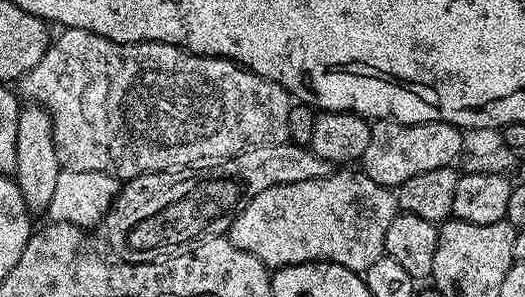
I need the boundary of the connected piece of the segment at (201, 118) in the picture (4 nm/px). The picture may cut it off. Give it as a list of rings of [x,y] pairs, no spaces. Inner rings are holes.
[[[64,28],[61,33],[57,40],[55,37],[49,43],[42,62],[38,62],[34,70],[20,77],[18,92],[25,101],[40,104],[52,116],[54,154],[63,171],[90,170],[110,174],[121,182],[127,182],[136,176],[144,176],[148,172],[184,170],[189,166],[199,165],[201,162],[228,160],[246,151],[247,148],[289,143],[288,131],[290,130],[290,110],[294,103],[293,97],[289,96],[286,89],[278,86],[274,81],[254,74],[249,68],[235,64],[233,60],[223,60],[221,56],[199,56],[197,52],[189,52],[188,49],[180,48],[177,44],[160,44],[156,40],[119,44],[117,40],[111,40],[81,28]]]

